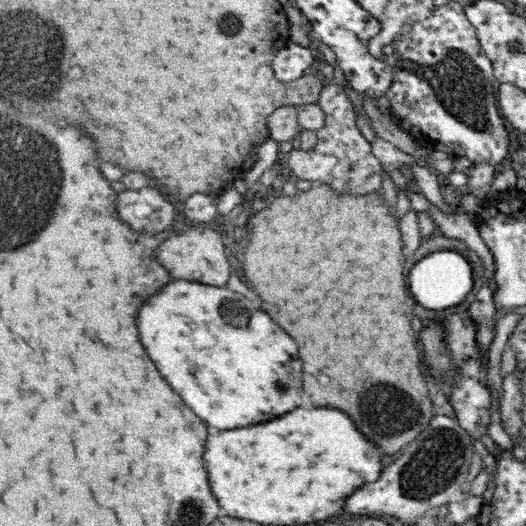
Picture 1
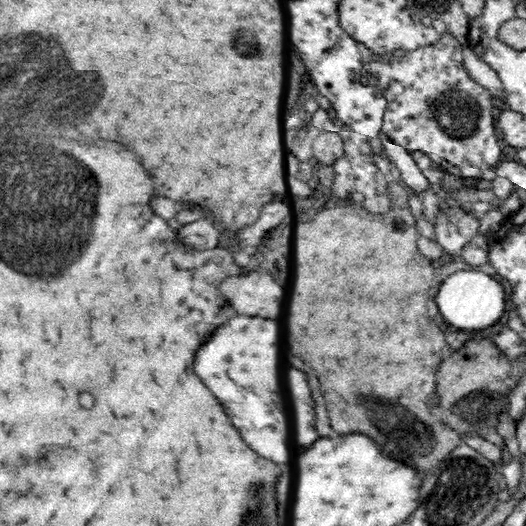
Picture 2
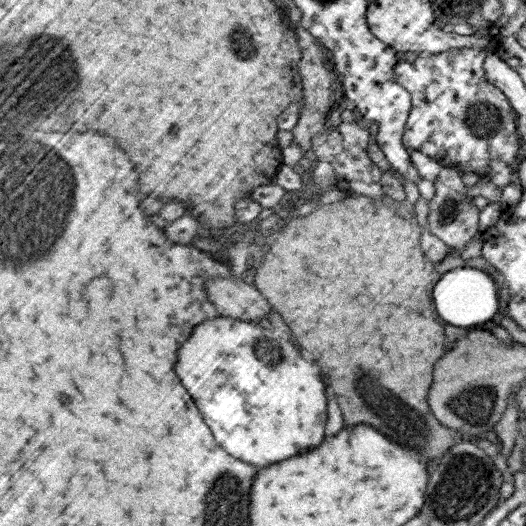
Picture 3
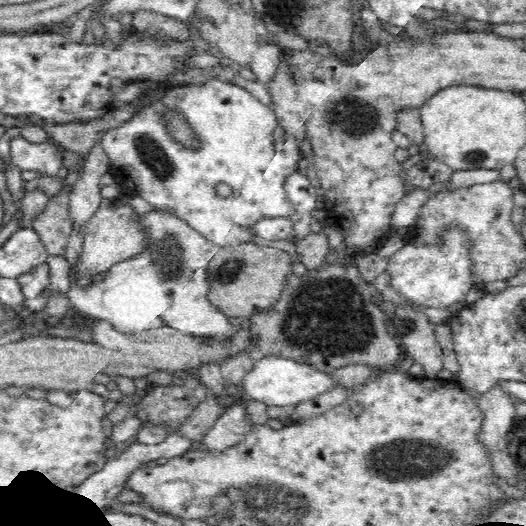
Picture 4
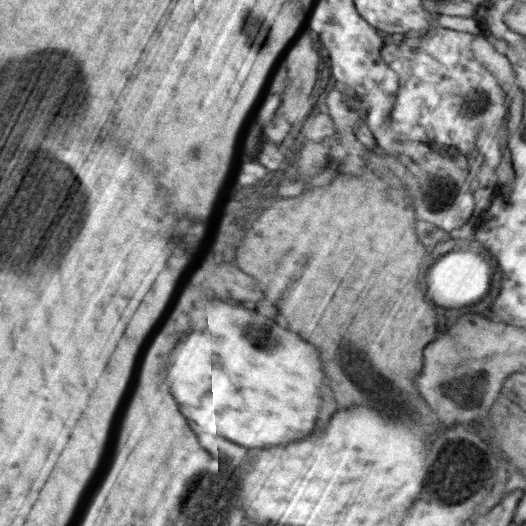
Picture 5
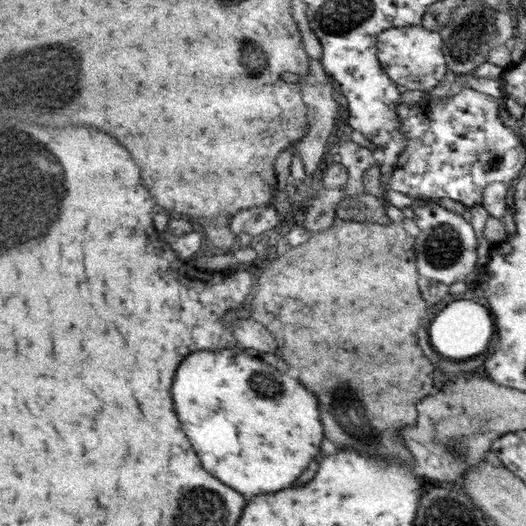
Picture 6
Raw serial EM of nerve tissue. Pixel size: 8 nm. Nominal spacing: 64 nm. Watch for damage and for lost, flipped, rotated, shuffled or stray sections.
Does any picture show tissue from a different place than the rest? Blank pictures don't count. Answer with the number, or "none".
4

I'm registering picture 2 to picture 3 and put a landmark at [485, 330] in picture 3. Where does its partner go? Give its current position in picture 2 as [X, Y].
[490, 334]

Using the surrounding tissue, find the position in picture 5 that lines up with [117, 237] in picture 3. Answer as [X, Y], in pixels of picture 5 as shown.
[134, 257]

